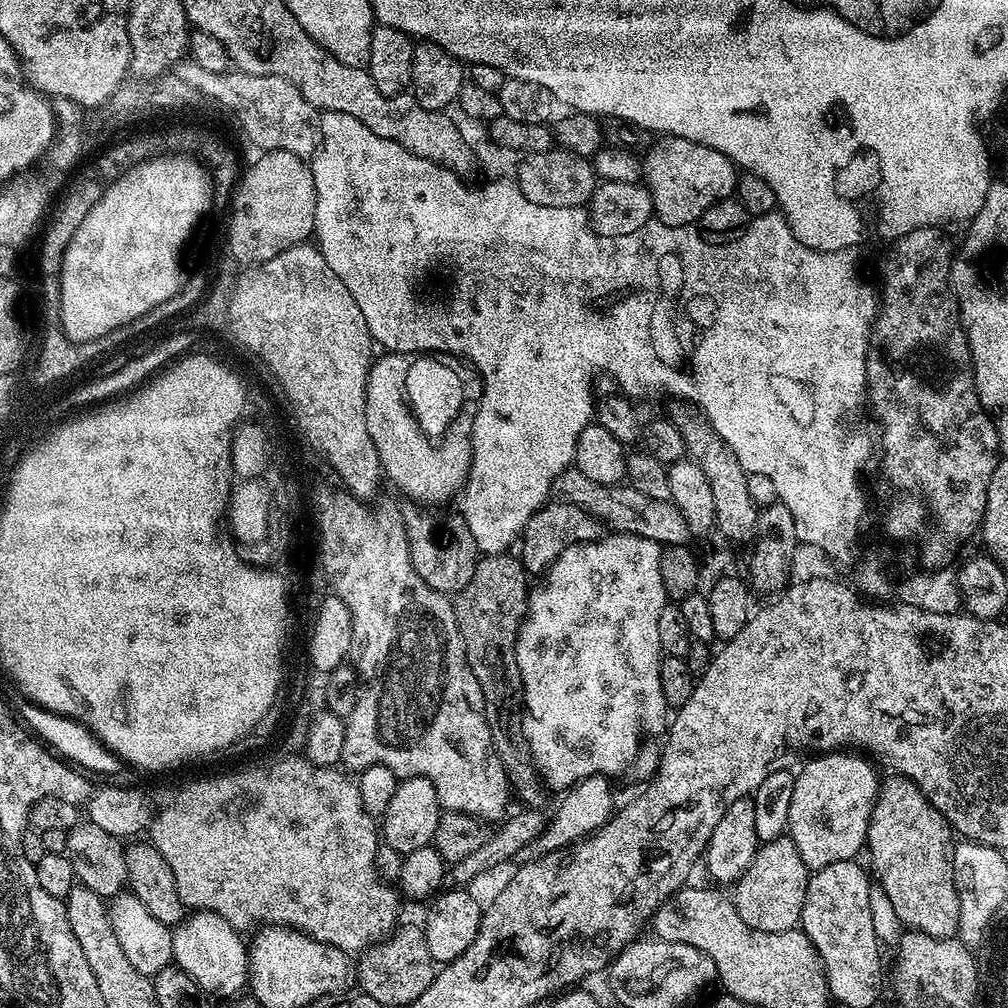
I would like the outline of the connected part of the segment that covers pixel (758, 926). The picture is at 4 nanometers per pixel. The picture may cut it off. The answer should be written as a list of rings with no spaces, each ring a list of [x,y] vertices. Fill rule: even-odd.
[[[783,834],[773,841],[761,843],[746,874],[742,874],[742,878],[734,885],[734,903],[742,922],[754,930],[767,932],[781,932],[797,927],[809,875],[810,870],[802,862],[802,854],[798,854],[798,846],[794,846],[791,836]]]

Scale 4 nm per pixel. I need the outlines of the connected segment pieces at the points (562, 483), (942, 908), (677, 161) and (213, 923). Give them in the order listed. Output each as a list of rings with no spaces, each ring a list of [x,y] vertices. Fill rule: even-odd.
[[[574,466],[566,469],[552,483],[552,492],[560,495],[557,497],[563,503],[578,506],[584,513],[599,520],[605,529],[611,530],[613,533],[641,536],[661,546],[689,543],[690,533],[686,526],[686,518],[672,505],[671,500],[649,498],[648,495],[634,490],[631,486],[612,487],[607,484],[599,484],[586,478],[582,474],[582,470],[578,470]]]
[[[899,774],[889,775],[889,780],[885,779],[880,785],[880,792],[876,795],[876,801],[872,807],[872,813],[870,814],[870,822],[868,823],[868,838],[866,841],[867,855],[872,855],[872,868],[871,871],[876,871],[875,879],[882,886],[882,890],[886,890],[886,898],[890,898],[890,902],[894,905],[894,914],[898,914],[901,925],[905,929],[921,932],[927,936],[933,936],[939,940],[946,940],[956,936],[956,931],[953,929],[953,925],[956,920],[956,898],[952,893],[952,885],[954,883],[954,870],[952,869],[952,854],[954,851],[953,844],[954,837],[953,829],[950,827],[944,815],[938,811],[932,803],[928,801],[922,794],[922,790],[918,790],[918,786],[914,781],[909,780],[907,776],[901,776]]]
[[[661,135],[647,145],[642,156],[642,183],[652,195],[655,219],[666,226],[695,225],[714,202],[727,200],[735,193],[737,175],[736,165],[726,154],[677,136]]]
[[[193,911],[172,928],[172,959],[209,997],[232,998],[248,984],[248,950],[241,933],[213,912]]]

